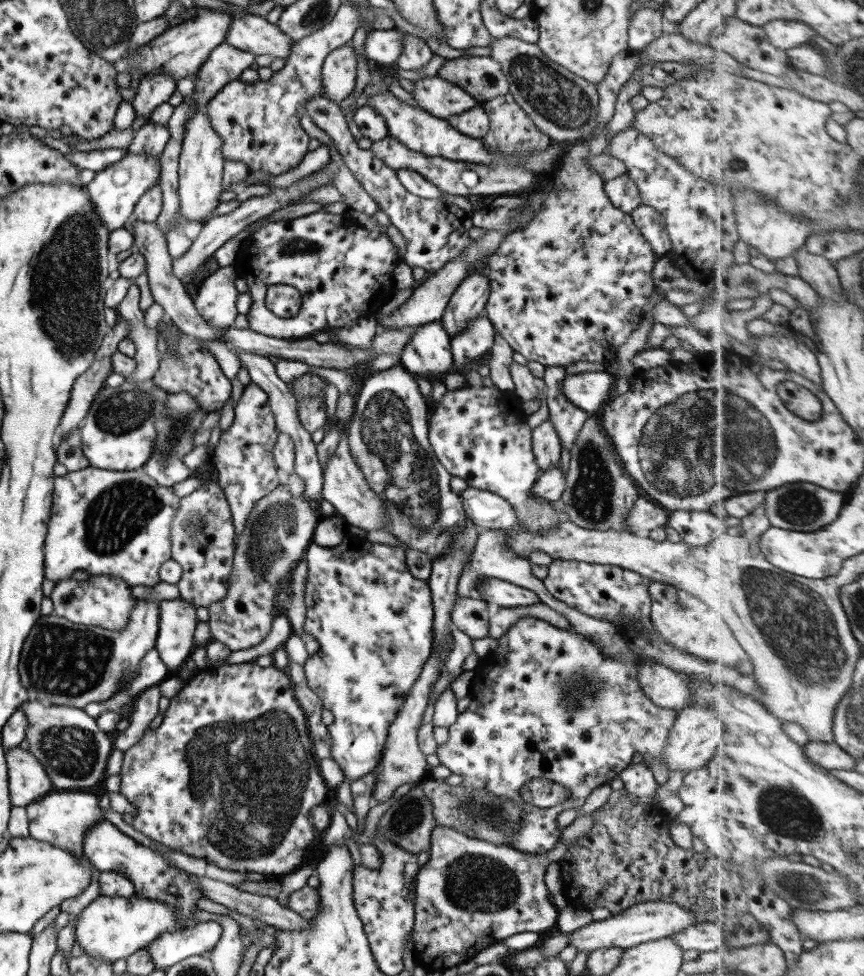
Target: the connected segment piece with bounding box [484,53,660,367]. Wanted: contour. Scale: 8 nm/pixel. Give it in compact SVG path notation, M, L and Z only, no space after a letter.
M636 53L620 54L612 59L604 80L597 85L599 106L595 134L590 139L571 142L568 154L556 164L552 174L555 187L543 200L542 210L526 226L507 234L487 263L490 292L484 314L514 352L545 367L566 367L580 361L610 363L617 357L617 349L638 328L645 313L642 308L654 292L652 269L660 256L636 227L631 214L612 206L604 190L605 182L588 164L590 140L607 130L620 90L636 69Z

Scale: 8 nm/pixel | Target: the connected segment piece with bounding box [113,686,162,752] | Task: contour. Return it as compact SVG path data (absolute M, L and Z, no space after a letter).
M152 686L135 698L132 702L133 712L129 719L129 726L116 736L114 749L124 752L132 748L145 735L149 729L148 725L159 713L161 697L159 686Z

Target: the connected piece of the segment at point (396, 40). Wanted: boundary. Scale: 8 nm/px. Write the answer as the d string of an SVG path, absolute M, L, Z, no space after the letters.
M396 29L376 30L367 35L365 51L371 63L381 65L395 64L402 56L405 38Z

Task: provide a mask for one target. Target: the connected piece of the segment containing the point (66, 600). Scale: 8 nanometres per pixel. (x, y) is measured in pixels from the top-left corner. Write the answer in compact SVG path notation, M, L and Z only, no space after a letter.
M90 576L88 580L64 580L58 582L52 590L54 616L66 618L69 622L85 626L100 626L101 628L122 631L128 625L130 613L136 598L132 596L132 586L128 586L122 578L109 576Z

